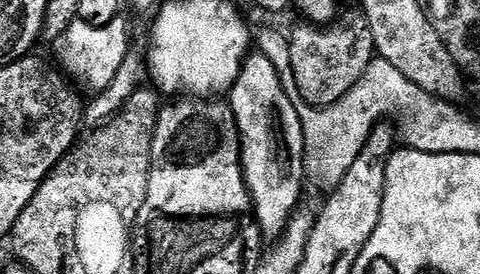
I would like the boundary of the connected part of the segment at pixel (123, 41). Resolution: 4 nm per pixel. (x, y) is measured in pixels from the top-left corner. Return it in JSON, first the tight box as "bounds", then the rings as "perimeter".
{"bounds":[55,17,131,93],"perimeter":[[[118,17],[100,27],[76,18],[69,24],[68,29],[55,40],[58,59],[56,62],[59,64],[60,70],[74,84],[82,83],[89,93],[96,93],[107,89],[107,85],[111,85],[111,81],[115,81],[115,73],[119,73],[119,65],[123,65],[123,61],[131,49],[129,31],[125,28],[123,20],[124,18]]]}

